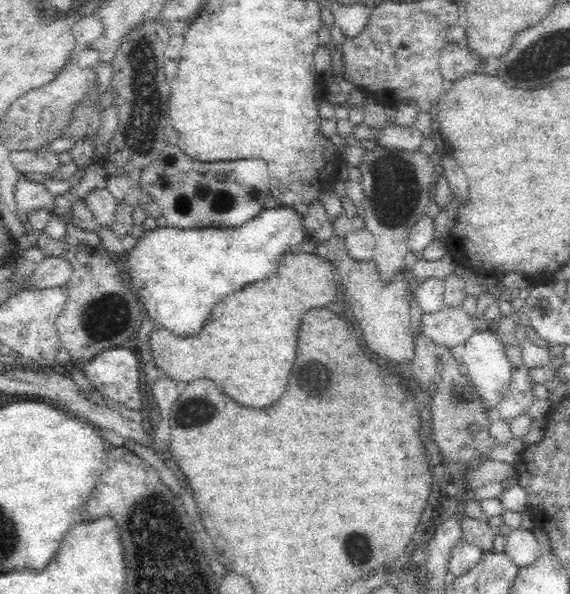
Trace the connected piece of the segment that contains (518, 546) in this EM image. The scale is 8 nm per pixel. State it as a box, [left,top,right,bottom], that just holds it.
[505,529,542,568]

